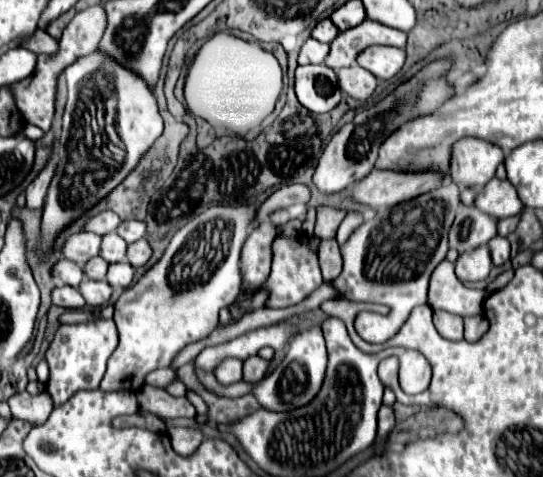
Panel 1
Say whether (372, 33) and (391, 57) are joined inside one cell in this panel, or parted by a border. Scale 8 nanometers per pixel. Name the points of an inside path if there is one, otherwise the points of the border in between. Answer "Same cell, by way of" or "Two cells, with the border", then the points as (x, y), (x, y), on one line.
Two cells, with the border (356, 64), (357, 57), (362, 52), (368, 50), (369, 47), (391, 46), (398, 47), (399, 49), (405, 49)

